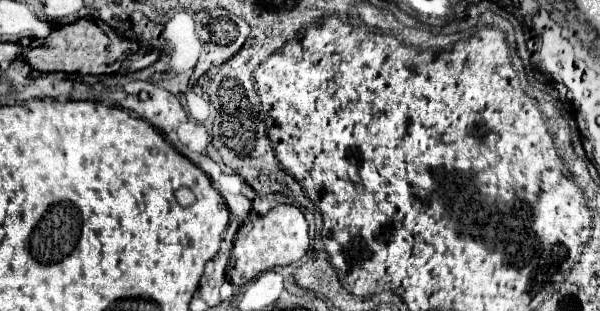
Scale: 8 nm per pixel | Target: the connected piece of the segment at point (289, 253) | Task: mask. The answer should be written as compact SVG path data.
M279 204L269 214L257 216L255 220L249 220L239 228L231 248L227 280L235 286L243 286L261 272L301 260L307 254L307 250L309 250L309 236L307 236L305 216L297 206Z

